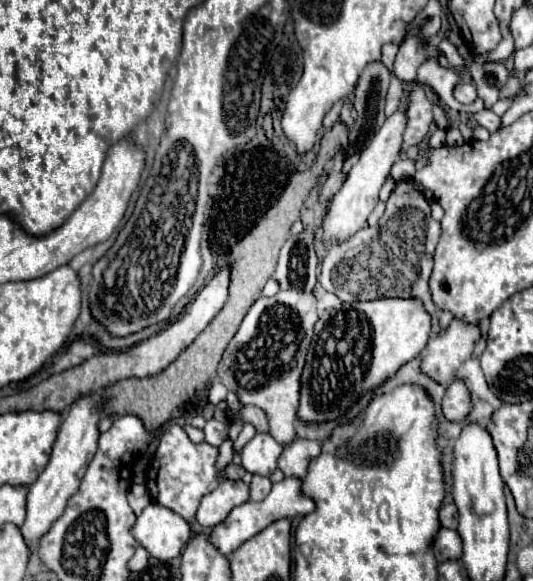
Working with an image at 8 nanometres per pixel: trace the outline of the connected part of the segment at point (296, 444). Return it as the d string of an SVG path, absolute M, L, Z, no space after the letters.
M294 440L288 448L284 448L278 460L278 468L284 472L284 476L304 478L308 472L310 460L314 460L318 454L320 454L320 442Z

